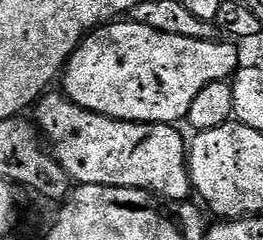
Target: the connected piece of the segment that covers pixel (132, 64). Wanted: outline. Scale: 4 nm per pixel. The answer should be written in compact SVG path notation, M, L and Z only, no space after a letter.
M115 19L83 37L60 74L60 89L72 103L117 121L139 121L145 125L174 125L178 121L185 122L190 115L192 99L196 99L196 95L200 95L204 87L233 78L240 68L239 46L218 40L205 41L168 35L152 31L152 27L144 27L144 23Z

